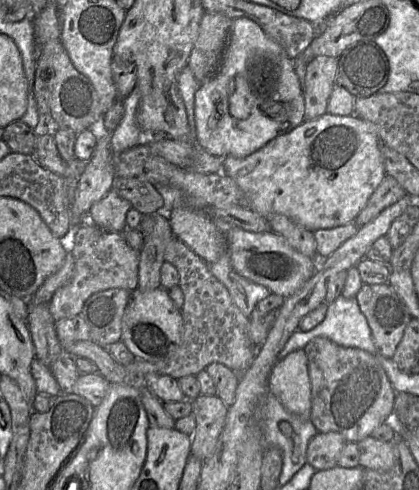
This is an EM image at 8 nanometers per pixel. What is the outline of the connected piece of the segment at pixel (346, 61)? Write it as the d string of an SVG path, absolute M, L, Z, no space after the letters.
M373 40L350 45L337 59L335 85L347 89L355 97L377 93L388 80L388 56Z

